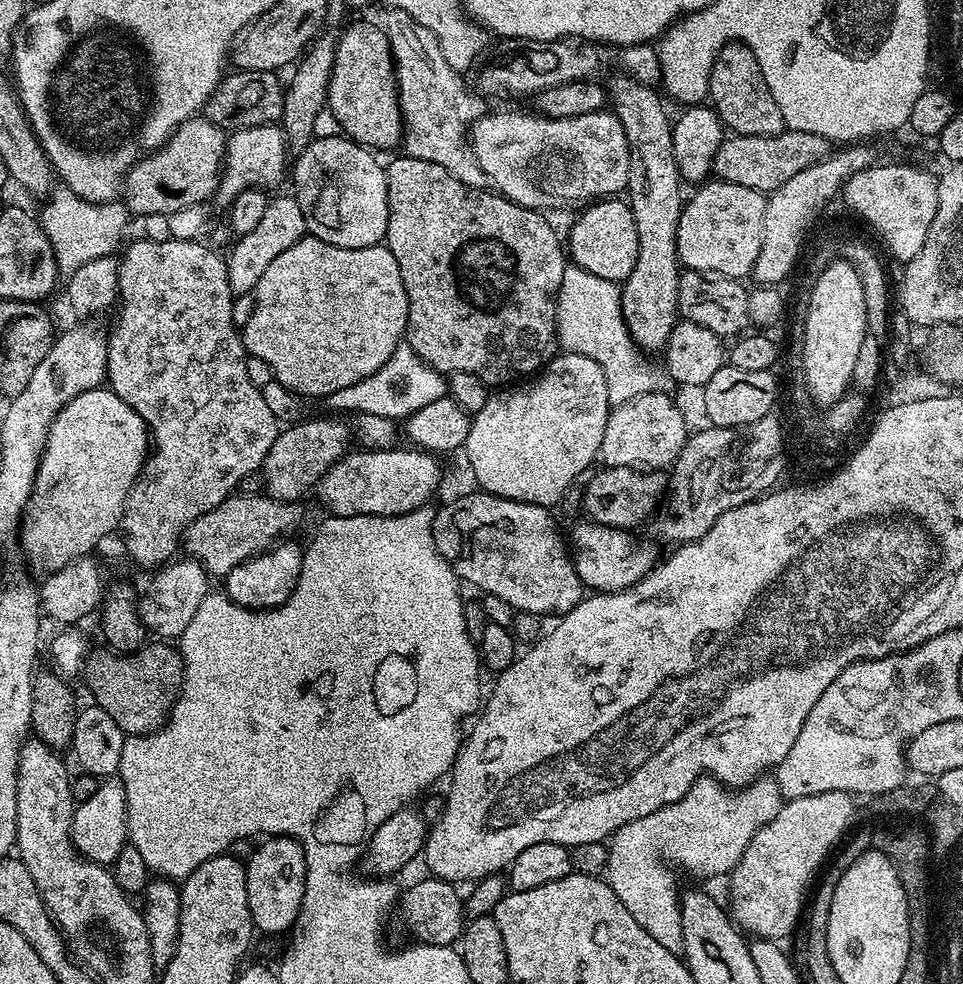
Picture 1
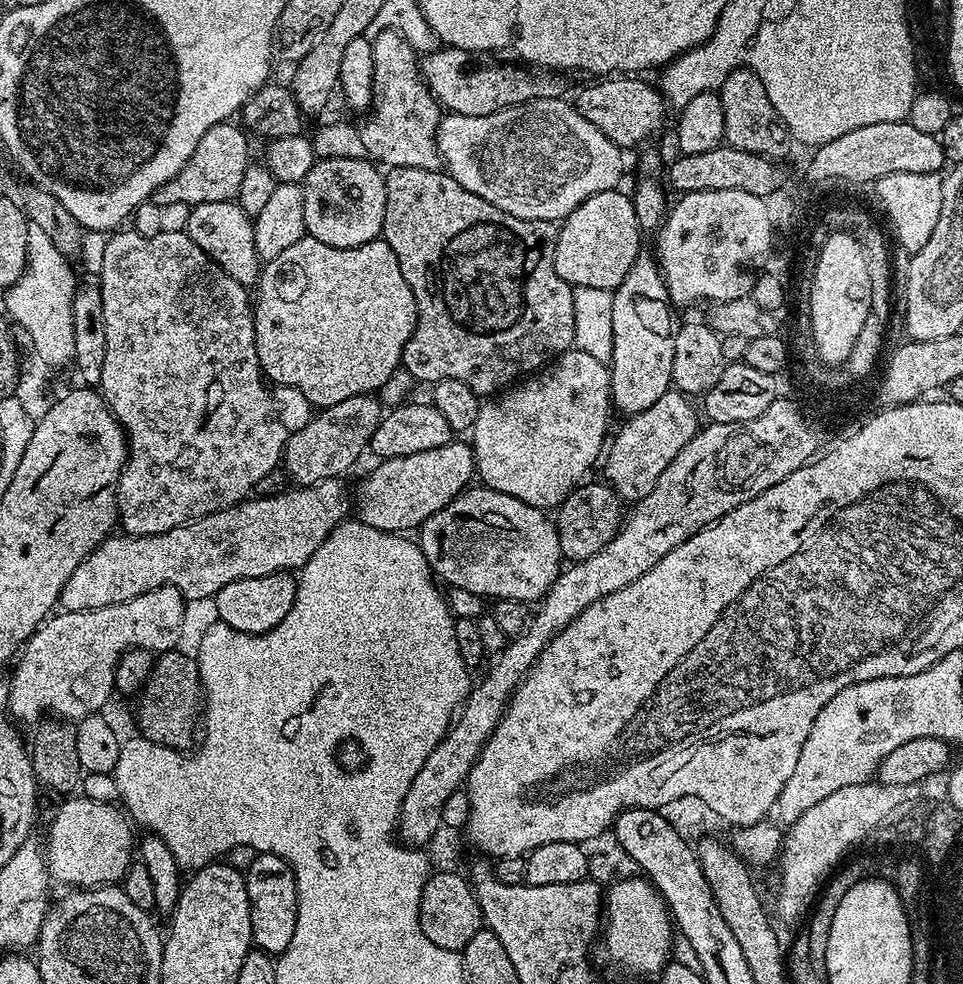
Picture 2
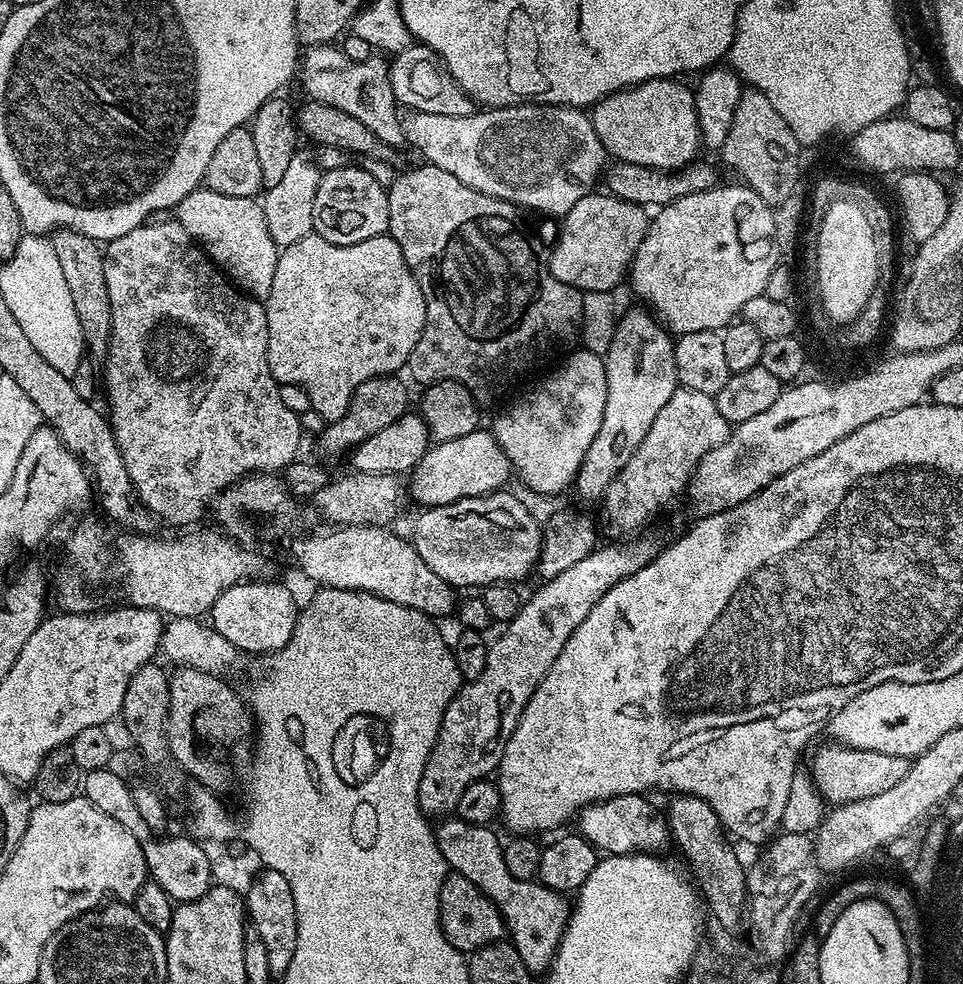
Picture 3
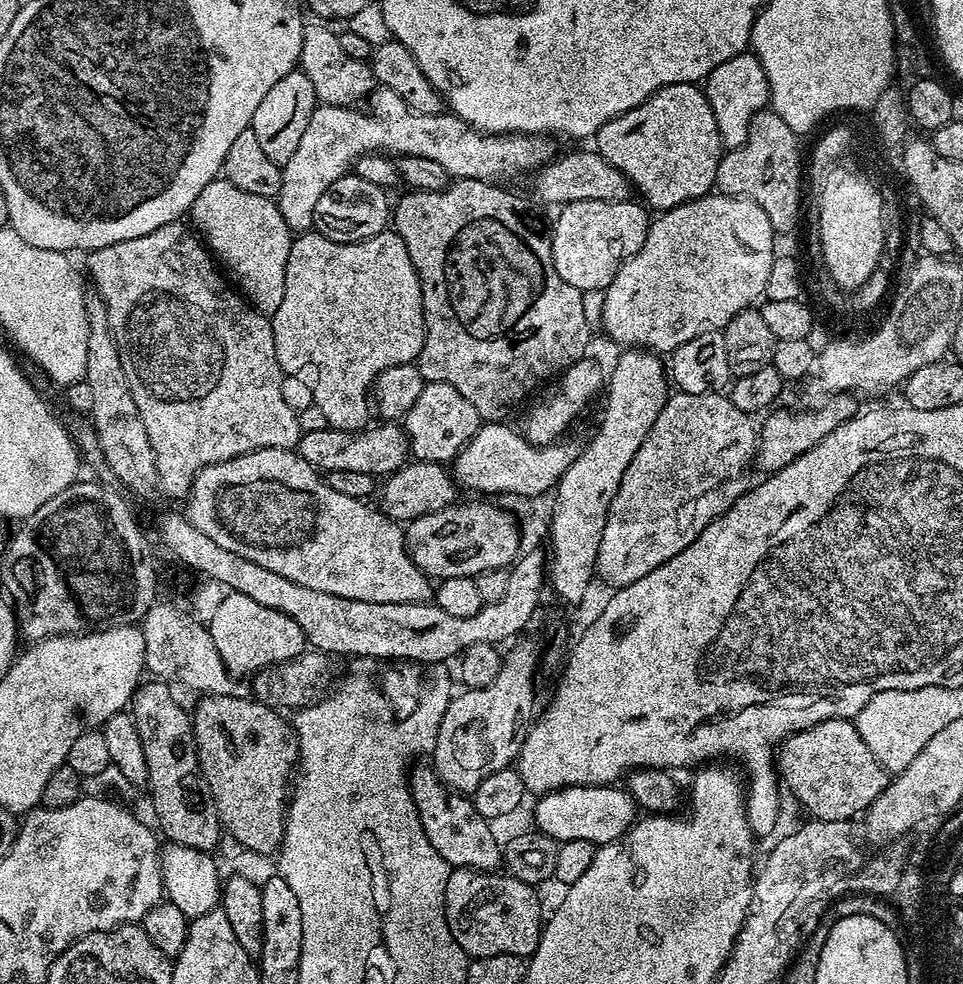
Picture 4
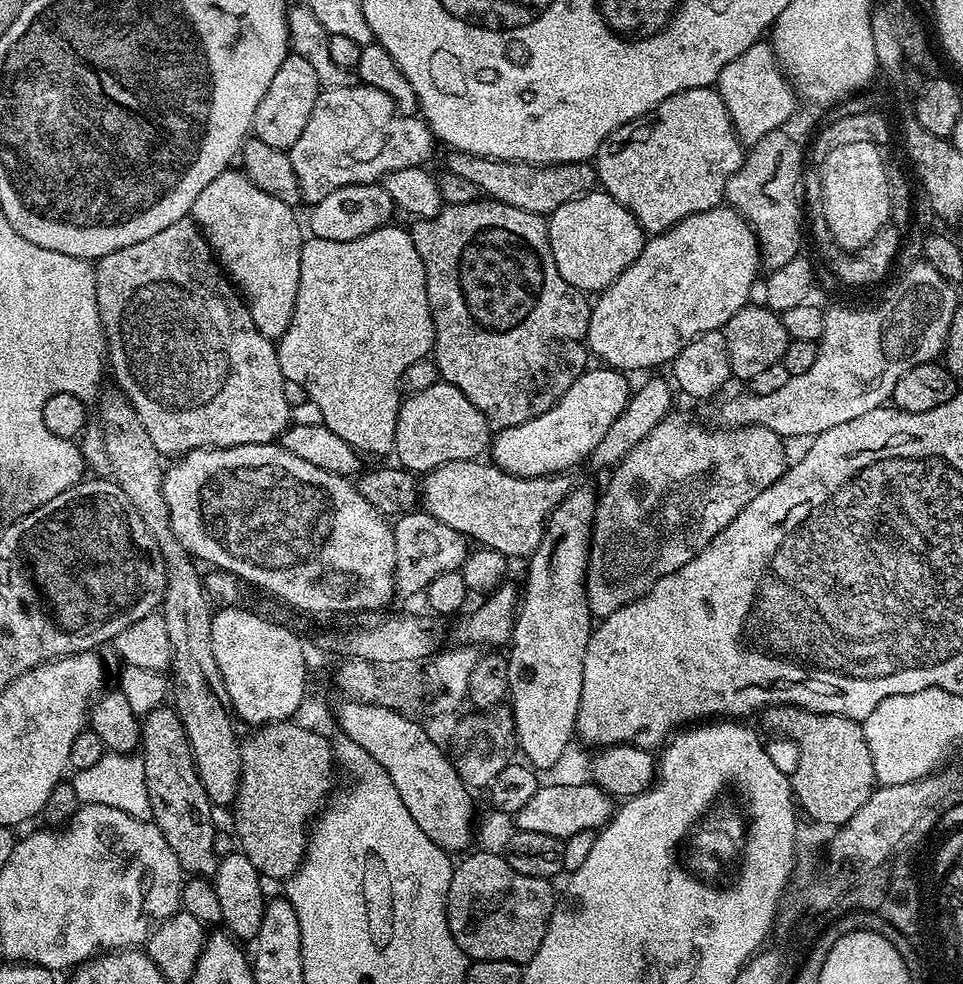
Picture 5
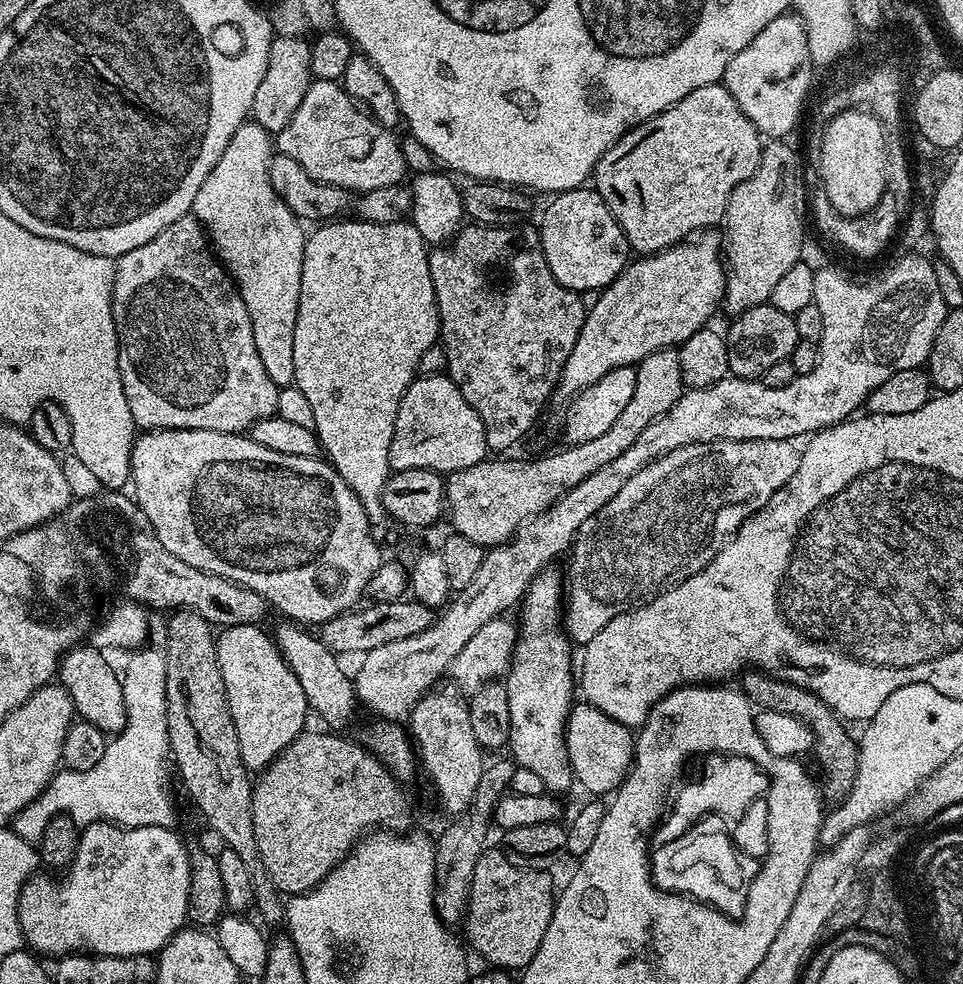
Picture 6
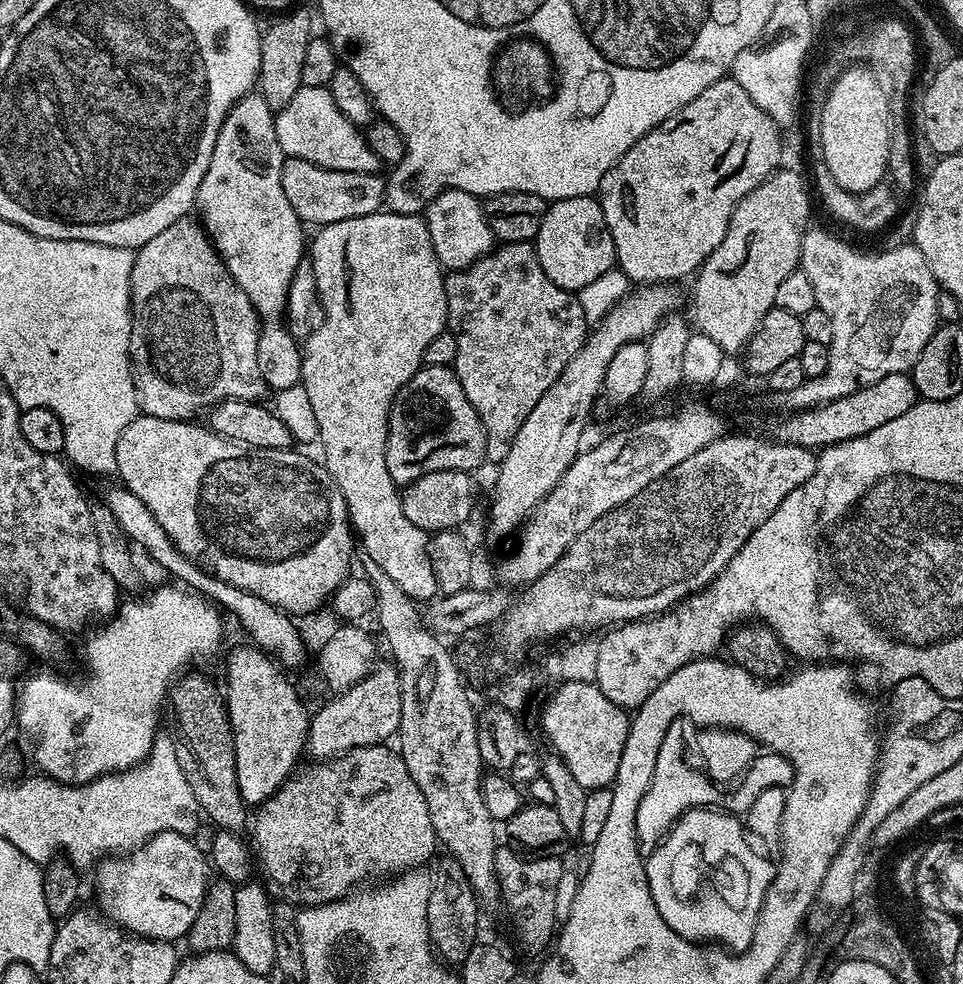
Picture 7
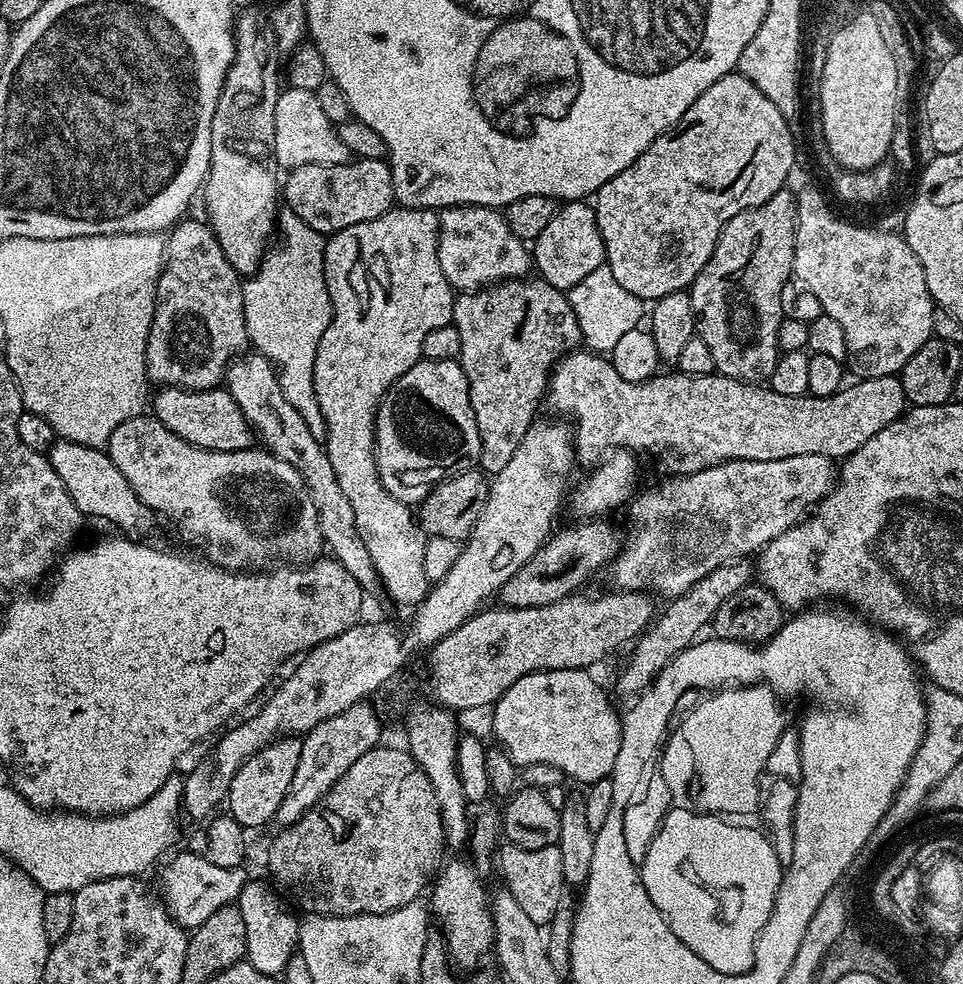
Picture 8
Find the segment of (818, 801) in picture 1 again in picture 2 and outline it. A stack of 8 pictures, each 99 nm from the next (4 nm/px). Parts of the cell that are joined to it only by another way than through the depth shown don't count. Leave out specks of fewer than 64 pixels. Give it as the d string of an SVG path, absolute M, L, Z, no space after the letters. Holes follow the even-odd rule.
M869 782L842 786L834 790L834 794L822 798L822 802L810 806L798 822L791 824L782 840L782 851L778 856L780 889L776 892L777 914L784 920L792 920L804 907L807 909L814 900L810 894L812 884L834 868L837 856L848 847L848 843L861 836L864 829L872 828L889 809L896 807L901 798L901 787Z

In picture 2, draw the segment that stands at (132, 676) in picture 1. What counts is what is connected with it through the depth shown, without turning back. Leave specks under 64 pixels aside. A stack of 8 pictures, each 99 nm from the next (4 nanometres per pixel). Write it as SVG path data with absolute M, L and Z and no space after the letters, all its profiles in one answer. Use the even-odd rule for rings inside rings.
M180 651L161 652L156 656L156 665L152 668L150 678L138 696L140 705L136 708L136 724L140 727L139 735L143 739L154 742L162 748L188 750L193 747L192 731L195 728L197 731L198 721L202 716L202 685L200 683L200 671L195 659L189 653L187 656L186 653Z

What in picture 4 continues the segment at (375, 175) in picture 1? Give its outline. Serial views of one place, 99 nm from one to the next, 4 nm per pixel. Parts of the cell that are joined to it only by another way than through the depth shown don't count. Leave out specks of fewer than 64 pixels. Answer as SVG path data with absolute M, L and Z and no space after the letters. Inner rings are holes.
M357 174L340 176L318 198L318 206L314 206L312 219L315 231L321 232L326 238L334 242L351 244L353 240L368 240L372 236L385 231L390 224L389 193L374 182L364 181Z

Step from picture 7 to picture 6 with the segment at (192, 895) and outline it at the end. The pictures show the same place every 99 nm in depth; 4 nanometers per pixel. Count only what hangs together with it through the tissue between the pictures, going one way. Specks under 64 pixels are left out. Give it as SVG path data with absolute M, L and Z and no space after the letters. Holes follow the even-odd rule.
M107 822L87 825L79 833L76 856L61 880L33 874L24 884L20 892L24 944L33 953L51 958L79 952L147 957L159 953L188 920L188 854L172 828L122 828Z

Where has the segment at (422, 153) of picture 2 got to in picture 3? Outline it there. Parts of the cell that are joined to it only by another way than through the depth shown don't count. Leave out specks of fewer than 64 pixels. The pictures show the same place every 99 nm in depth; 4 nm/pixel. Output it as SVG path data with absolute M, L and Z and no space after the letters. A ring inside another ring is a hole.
M318 44L305 52L308 53L302 56L302 76L304 72L304 88L311 99L346 110L346 114L358 118L358 122L382 138L382 142L397 146L405 143L401 109L390 86L389 61L383 55L373 54L366 60L351 60L343 47L332 44Z

